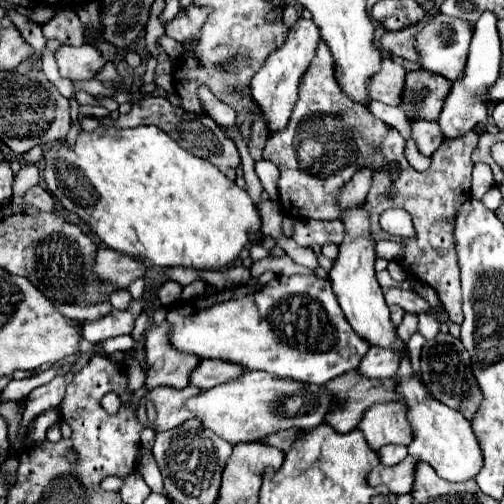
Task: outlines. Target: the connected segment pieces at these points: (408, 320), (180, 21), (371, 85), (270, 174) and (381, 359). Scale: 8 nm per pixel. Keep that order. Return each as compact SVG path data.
M408 313L408 315L404 317L404 321L398 325L398 335L400 335L404 341L408 341L416 331L418 331L418 317Z
M190 5L188 9L180 11L172 23L166 25L166 35L176 39L178 43L192 43L200 39L200 29L208 17L208 9Z
M384 57L380 63L380 71L368 79L368 95L370 99L382 101L386 105L398 105L400 93L404 89L404 67L394 63L390 57Z
M260 159L260 161L255 162L254 169L264 191L270 195L272 201L278 201L278 187L276 187L278 177L280 177L278 167L274 163L268 163L266 159Z
M370 347L370 351L364 355L364 361L360 361L360 367L356 371L366 379L386 379L396 373L398 361L400 355L396 351Z

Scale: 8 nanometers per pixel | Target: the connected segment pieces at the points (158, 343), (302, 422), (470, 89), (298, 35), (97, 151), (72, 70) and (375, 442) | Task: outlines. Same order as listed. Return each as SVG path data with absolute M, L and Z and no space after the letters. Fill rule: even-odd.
M164 321L160 327L148 325L144 337L146 349L146 389L154 387L174 387L184 389L188 385L188 377L198 365L196 355L184 355L168 345L168 323Z
M244 371L240 377L220 383L212 389L204 389L198 395L184 401L184 409L192 411L194 417L200 419L204 427L212 429L218 437L222 437L224 441L232 445L246 443L246 441L260 441L270 433L290 429L290 427L314 429L324 421L324 415L330 411L330 405L332 405L332 399L324 391L324 387L298 383L292 379L280 379L280 377L268 375L266 371ZM314 391L316 395L320 395L320 405L316 407L312 405Z
M484 11L484 15L474 23L474 37L470 43L468 59L466 59L466 69L464 69L462 77L452 81L452 89L448 93L448 99L444 101L444 109L438 119L440 131L446 139L456 139L460 135L466 135L468 131L472 131L474 125L486 123L488 107L490 107L488 91L500 75L500 57L502 57L496 23L498 23L498 19L492 11Z
M298 19L298 23L290 29L284 45L278 47L276 51L272 51L268 55L268 59L264 61L264 65L260 67L260 71L256 71L256 75L250 83L250 89L252 89L254 101L260 105L262 113L266 117L270 131L276 131L288 123L292 107L298 99L300 77L304 75L312 57L316 55L316 47L320 41L322 41L320 39L320 27L316 27L316 23L312 23L312 19Z
M154 125L134 129L98 127L94 133L82 131L70 151L64 143L44 157L44 177L48 191L60 205L84 219L102 243L118 253L136 257L158 267L188 267L196 271L218 271L232 267L246 243L252 243L250 233L262 229L262 217L248 191L220 175L220 171L188 151Z
M84 43L82 47L60 47L56 53L58 71L66 79L92 79L94 73L106 63L96 47Z
M402 401L372 405L362 415L362 421L356 429L364 433L368 445L374 451L388 443L408 445L412 441L412 431L406 421L406 405Z

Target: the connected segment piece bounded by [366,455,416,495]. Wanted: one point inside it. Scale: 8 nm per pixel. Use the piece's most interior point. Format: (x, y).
(399, 479)

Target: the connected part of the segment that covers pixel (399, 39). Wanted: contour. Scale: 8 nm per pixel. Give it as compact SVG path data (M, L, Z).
M410 25L400 31L386 31L380 39L380 49L386 55L396 55L396 57L402 57L408 61L418 61L418 53L412 43L416 29L418 29L416 25Z

